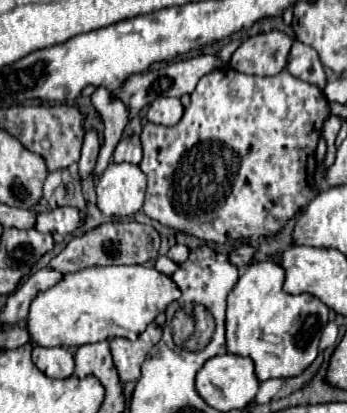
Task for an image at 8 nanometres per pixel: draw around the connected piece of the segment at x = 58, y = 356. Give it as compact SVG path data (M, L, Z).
M33 347L33 363L47 377L55 377L55 379L65 379L73 375L73 369L75 369L73 355L65 347L51 347L51 349Z

